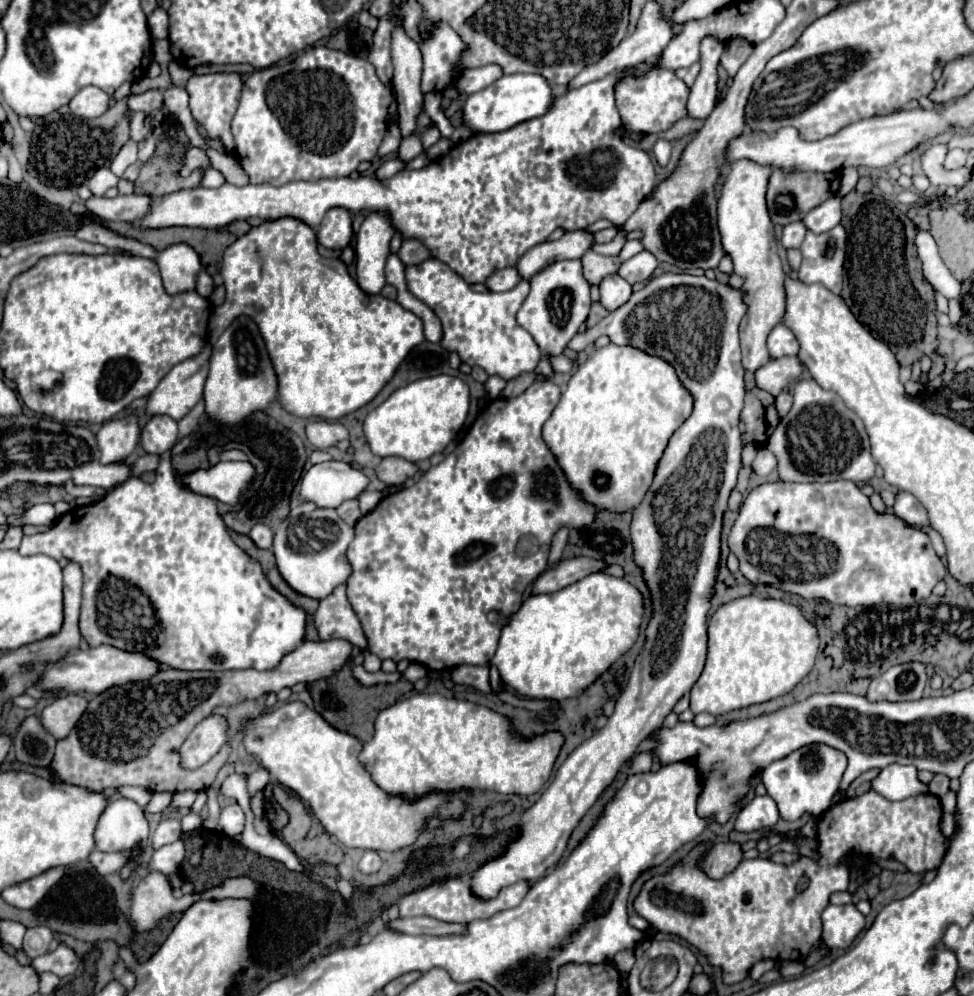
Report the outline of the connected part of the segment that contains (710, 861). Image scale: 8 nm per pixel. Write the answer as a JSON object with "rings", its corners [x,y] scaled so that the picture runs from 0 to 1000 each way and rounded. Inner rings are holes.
{"rings":[[[739,845],[739,847],[731,847],[725,861],[723,861],[723,869],[721,869],[721,861],[717,863],[717,869],[723,871],[723,876],[731,882],[731,884],[739,884],[743,882],[747,876],[752,876],[762,863],[762,853],[760,847],[754,845]]]}

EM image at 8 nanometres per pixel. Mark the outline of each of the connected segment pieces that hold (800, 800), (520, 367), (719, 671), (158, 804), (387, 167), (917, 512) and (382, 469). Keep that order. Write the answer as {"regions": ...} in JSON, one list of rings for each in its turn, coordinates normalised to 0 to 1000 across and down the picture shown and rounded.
{"regions":[[[[832,747],[832,749],[819,751],[805,763],[793,765],[782,775],[782,785],[789,797],[797,803],[801,819],[813,825],[828,815],[834,819],[842,819],[846,813],[852,811],[854,801],[864,783],[864,777],[869,773],[869,767],[871,767],[871,761],[867,755],[848,747]]],[[[439,259],[429,267],[419,267],[417,269],[417,285],[419,291],[433,301],[439,309],[444,309],[444,313],[452,319],[454,329],[456,329],[456,339],[454,339],[454,347],[458,351],[466,351],[472,355],[474,363],[483,365],[483,367],[493,367],[497,369],[503,378],[513,378],[517,382],[526,382],[536,373],[546,373],[552,365],[552,361],[556,359],[556,353],[552,349],[552,345],[548,343],[548,339],[532,327],[530,323],[530,313],[536,307],[538,299],[542,297],[542,283],[534,281],[534,285],[522,293],[487,293],[466,271],[462,271],[456,263],[452,263],[450,259]]],[[[764,598],[739,608],[727,624],[725,669],[708,693],[708,713],[739,719],[813,695],[836,671],[840,635],[815,606]]],[[[158,795],[156,801],[154,801],[154,805],[148,809],[148,813],[152,817],[162,817],[162,815],[166,815],[175,807],[175,803],[177,803],[175,795]]],[[[402,159],[402,161],[396,161],[388,171],[386,171],[386,179],[390,181],[396,181],[396,179],[402,179],[405,175],[409,175],[417,165],[411,161],[411,159]]],[[[932,494],[920,496],[920,504],[918,504],[916,512],[922,520],[926,520],[932,526],[945,526],[945,528],[953,526],[953,518],[949,514],[949,508]]],[[[394,460],[388,468],[386,468],[386,480],[396,484],[398,488],[411,488],[415,486],[419,480],[423,480],[427,476],[427,466],[413,462],[413,460]]]]}

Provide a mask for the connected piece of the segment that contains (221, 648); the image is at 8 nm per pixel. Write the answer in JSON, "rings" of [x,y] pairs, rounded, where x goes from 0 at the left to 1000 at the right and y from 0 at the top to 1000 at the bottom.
{"rings":[[[177,449],[166,458],[160,470],[160,482],[156,486],[146,484],[144,480],[133,480],[129,482],[125,488],[121,488],[115,496],[107,498],[103,504],[97,504],[92,508],[84,508],[78,512],[68,514],[64,520],[60,520],[60,524],[45,536],[35,536],[35,538],[25,538],[23,546],[21,546],[21,556],[31,558],[31,556],[47,556],[53,558],[57,562],[62,560],[70,560],[70,562],[78,562],[84,568],[86,574],[86,592],[84,592],[84,618],[82,618],[82,635],[84,639],[90,643],[90,647],[103,649],[103,647],[113,647],[119,649],[123,653],[131,653],[131,655],[142,655],[142,651],[148,651],[148,647],[152,647],[152,651],[156,651],[156,647],[160,647],[164,635],[166,635],[166,627],[168,627],[168,643],[164,643],[164,647],[160,647],[160,651],[154,655],[154,661],[164,665],[166,669],[175,669],[181,673],[253,673],[253,671],[263,671],[263,673],[279,673],[283,671],[290,661],[294,657],[298,657],[300,653],[304,653],[310,645],[312,645],[312,637],[314,637],[314,614],[308,608],[302,608],[294,598],[290,598],[285,592],[281,592],[275,584],[275,580],[271,578],[267,566],[257,560],[242,544],[238,544],[226,514],[222,510],[222,502],[214,500],[214,498],[205,498],[205,496],[197,496],[191,494],[179,479],[177,474]]]}

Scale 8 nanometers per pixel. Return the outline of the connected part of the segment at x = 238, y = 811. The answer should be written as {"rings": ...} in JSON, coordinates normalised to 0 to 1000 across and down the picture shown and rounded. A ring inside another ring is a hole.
{"rings":[[[242,805],[228,811],[228,817],[226,817],[226,825],[224,825],[224,827],[226,827],[226,835],[228,835],[230,839],[240,841],[240,839],[248,837],[251,825],[253,825],[251,815],[248,815],[248,811],[246,811]]]}

